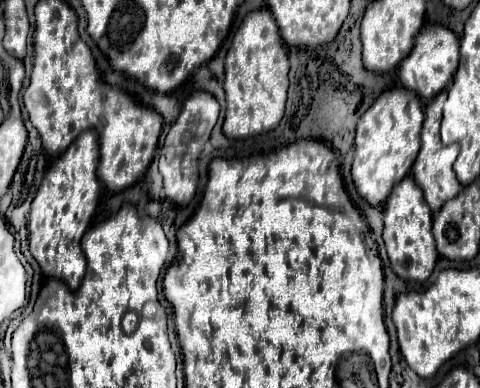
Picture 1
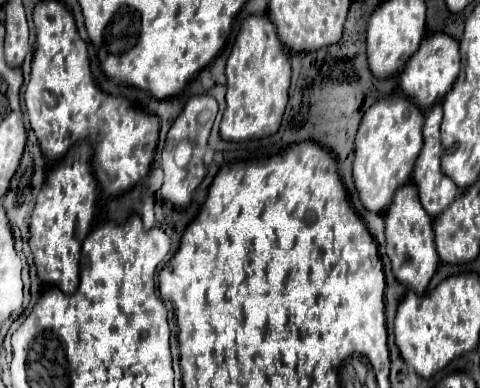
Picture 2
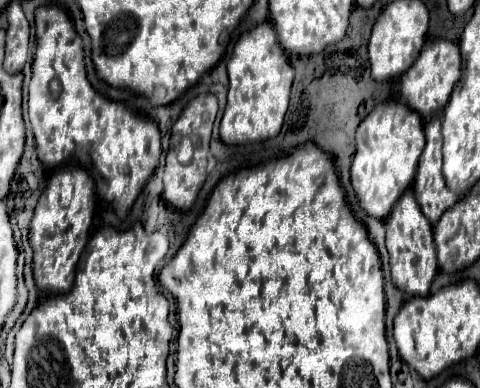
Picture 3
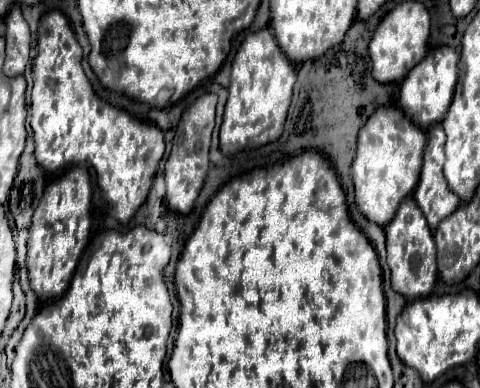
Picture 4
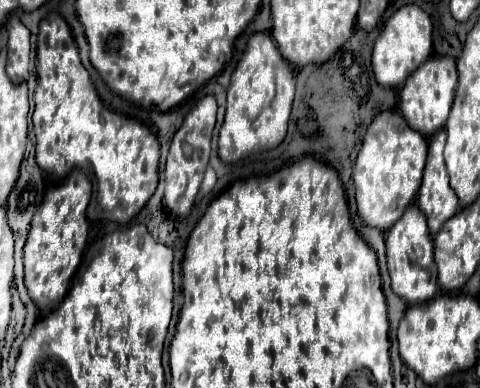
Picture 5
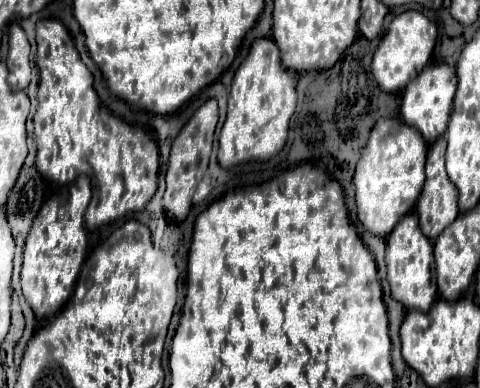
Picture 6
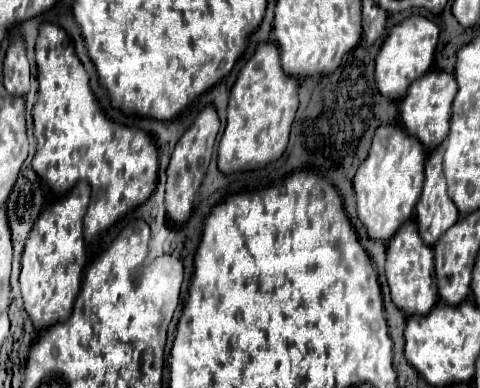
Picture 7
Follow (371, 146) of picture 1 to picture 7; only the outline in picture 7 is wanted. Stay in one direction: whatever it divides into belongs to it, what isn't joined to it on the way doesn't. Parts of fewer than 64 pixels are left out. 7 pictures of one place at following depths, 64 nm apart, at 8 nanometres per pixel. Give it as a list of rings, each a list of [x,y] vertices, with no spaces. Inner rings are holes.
[[[380,126],[372,140],[368,160],[354,176],[358,218],[372,240],[388,242],[394,232],[414,218],[414,208],[424,184],[426,152],[398,126]]]

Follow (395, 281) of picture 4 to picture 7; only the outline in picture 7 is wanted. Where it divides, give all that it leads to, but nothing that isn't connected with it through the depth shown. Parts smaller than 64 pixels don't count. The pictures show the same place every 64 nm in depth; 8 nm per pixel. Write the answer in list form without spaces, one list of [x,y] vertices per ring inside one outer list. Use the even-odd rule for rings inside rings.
[[[406,222],[394,238],[388,242],[388,256],[386,256],[386,276],[390,286],[392,302],[398,310],[402,310],[408,316],[416,314],[428,314],[438,304],[438,290],[436,290],[436,278],[434,278],[434,252],[420,240],[420,234],[416,232],[414,222]]]

